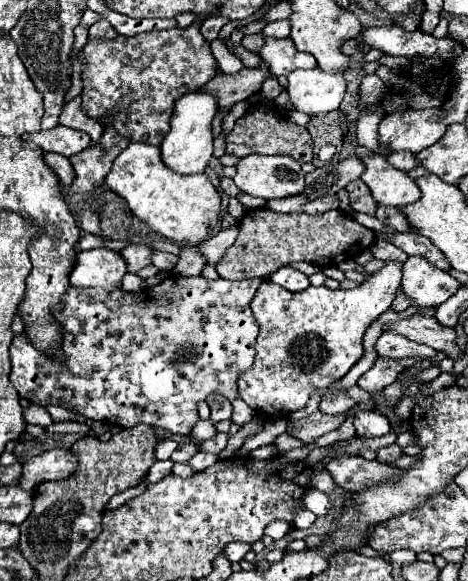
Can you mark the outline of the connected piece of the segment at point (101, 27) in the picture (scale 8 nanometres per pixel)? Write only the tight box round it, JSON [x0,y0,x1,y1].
[88,20,118,38]

